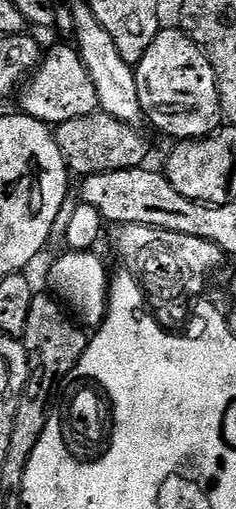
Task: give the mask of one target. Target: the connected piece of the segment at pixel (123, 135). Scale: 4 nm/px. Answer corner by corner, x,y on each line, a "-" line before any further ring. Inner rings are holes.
101,112
68,120
54,130
67,167
75,175
103,174
109,170
137,170
146,158
146,138
137,125
121,122

